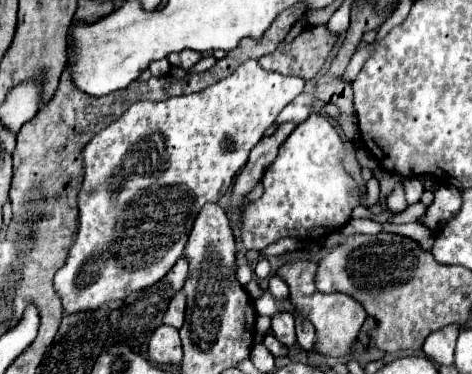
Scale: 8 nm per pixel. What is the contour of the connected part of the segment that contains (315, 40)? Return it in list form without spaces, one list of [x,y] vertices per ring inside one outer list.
[[[326,25],[308,27],[292,43],[280,43],[278,49],[268,55],[268,69],[312,79],[322,69],[336,41],[338,35],[330,33]]]

